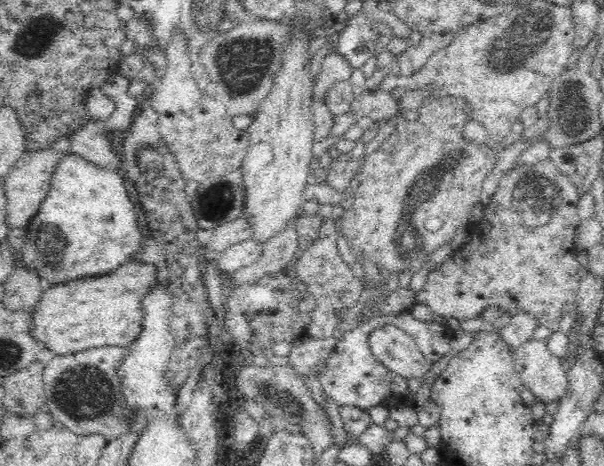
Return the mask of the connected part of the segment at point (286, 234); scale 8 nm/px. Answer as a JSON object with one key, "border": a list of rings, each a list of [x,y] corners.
{"border":[[[293,219],[282,232],[264,243],[261,259],[257,263],[231,273],[230,288],[257,282],[266,275],[283,269],[291,261],[293,255],[299,254],[298,244],[299,234],[295,230],[295,221]]]}

